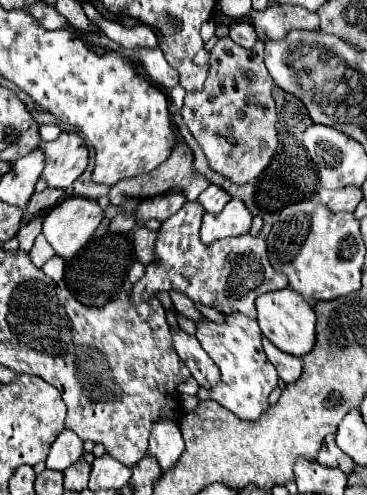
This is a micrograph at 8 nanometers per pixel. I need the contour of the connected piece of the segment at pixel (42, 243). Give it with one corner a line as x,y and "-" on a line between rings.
39,235
39,237
35,239
35,243
33,243
33,249
29,251
29,257
31,257
33,265
43,267
43,265
53,257
53,255
55,255
55,253
53,253
53,247
45,241
43,235

